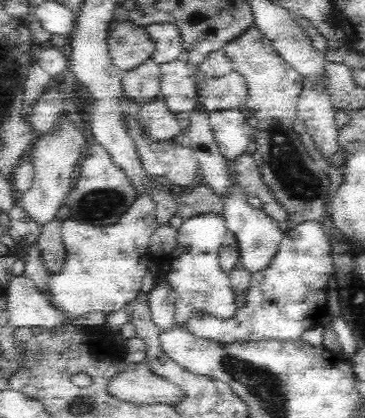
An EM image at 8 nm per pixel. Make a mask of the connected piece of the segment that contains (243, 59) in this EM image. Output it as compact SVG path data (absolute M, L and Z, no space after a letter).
M254 26L249 27L249 30L223 50L229 56L233 71L245 78L249 97L244 109L254 122L256 151L263 158L261 178L275 201L287 213L285 233L305 222L322 224L329 217L330 209L327 209L327 205L331 181L325 167L307 153L302 136L294 131L303 77L277 53L271 41Z

